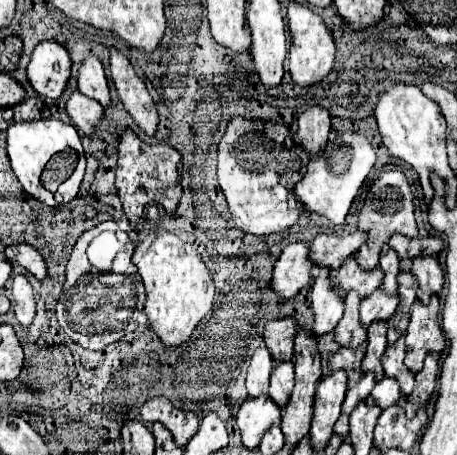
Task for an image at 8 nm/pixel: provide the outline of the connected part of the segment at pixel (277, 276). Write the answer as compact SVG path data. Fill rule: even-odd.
M303 242L291 244L283 250L273 268L271 290L281 300L293 300L311 280L313 264L307 258L309 246Z

